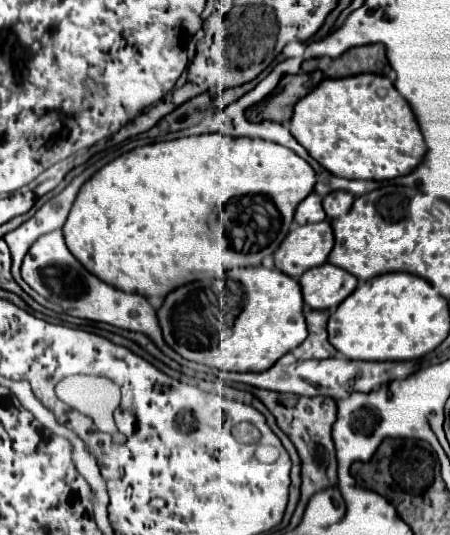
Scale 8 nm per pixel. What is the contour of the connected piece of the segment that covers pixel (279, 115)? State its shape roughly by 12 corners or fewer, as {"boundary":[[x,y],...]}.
{"boundary":[[307,73],[287,75],[249,109],[253,121],[285,123],[311,93]]}

